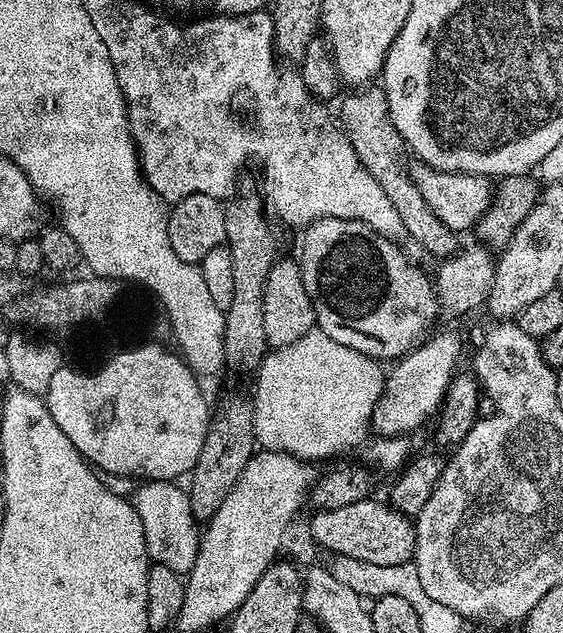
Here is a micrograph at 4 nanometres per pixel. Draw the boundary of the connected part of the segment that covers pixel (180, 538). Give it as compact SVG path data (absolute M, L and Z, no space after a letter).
M145 481L136 490L134 505L142 520L142 532L146 536L146 548L152 562L166 564L166 568L174 568L178 575L187 575L196 559L196 550L200 547L201 535L196 534L198 523L188 503L188 491L171 481Z

